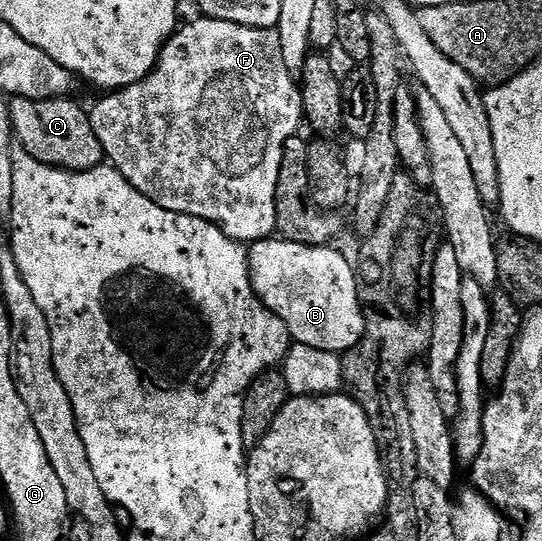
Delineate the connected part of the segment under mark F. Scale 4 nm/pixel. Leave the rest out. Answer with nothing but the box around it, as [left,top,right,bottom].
[88,18,304,242]

